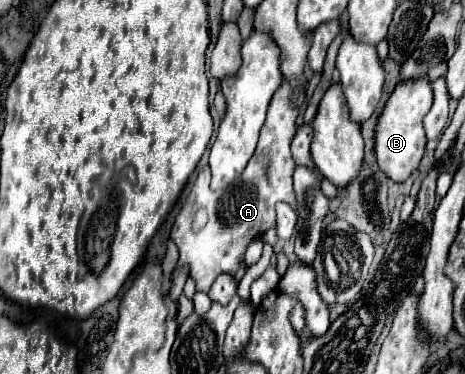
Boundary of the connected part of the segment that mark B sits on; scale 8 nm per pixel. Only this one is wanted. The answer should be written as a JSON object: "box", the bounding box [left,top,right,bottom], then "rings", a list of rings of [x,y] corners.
{"box":[375,78,433,182],"rings":[[[425,78],[401,80],[393,94],[389,96],[375,128],[375,156],[379,168],[393,180],[405,182],[419,166],[423,152],[425,152],[425,132],[423,132],[423,118],[433,104],[433,90],[431,82]]]}

